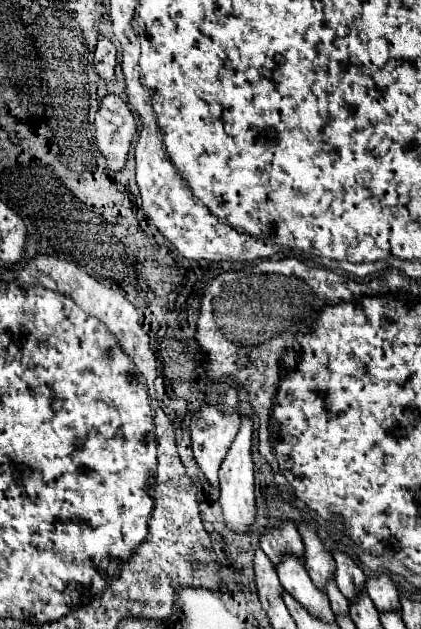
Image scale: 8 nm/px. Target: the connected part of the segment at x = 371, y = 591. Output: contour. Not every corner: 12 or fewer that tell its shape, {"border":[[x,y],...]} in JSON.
{"border":[[389,576],[367,578],[365,592],[379,612],[399,610]]}

